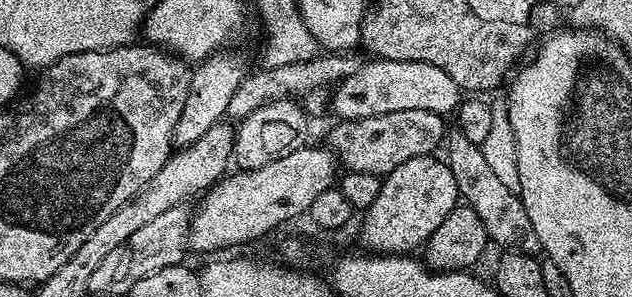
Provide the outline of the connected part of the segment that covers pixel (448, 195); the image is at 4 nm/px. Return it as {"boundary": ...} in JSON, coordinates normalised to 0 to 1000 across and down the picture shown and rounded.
{"boundary":[[[674,519],[653,539],[641,539],[641,552],[628,552],[622,579],[606,599],[603,646],[597,646],[597,673],[573,724],[574,764],[568,774],[568,801],[574,811],[573,838],[589,855],[617,855],[620,862],[644,862],[657,838],[668,832],[677,801],[698,768],[704,727],[728,690],[729,670],[717,579],[699,529]]]}

